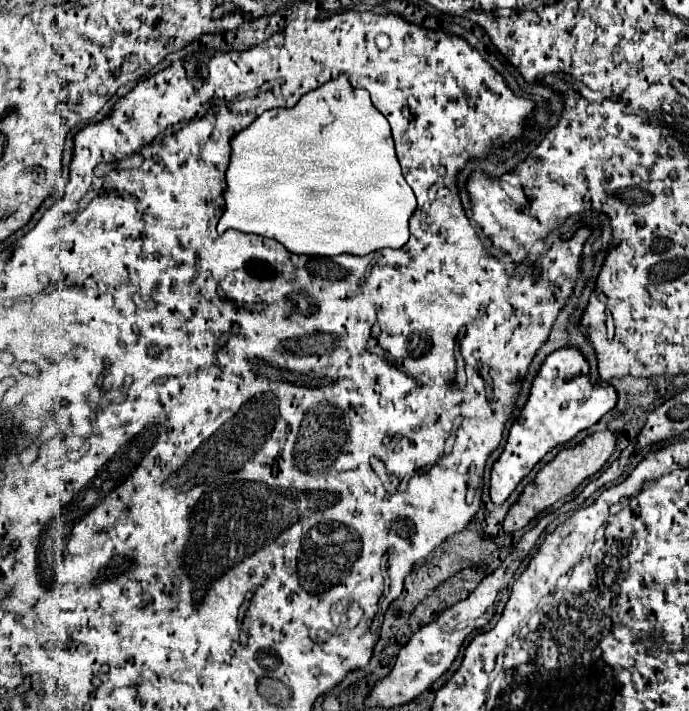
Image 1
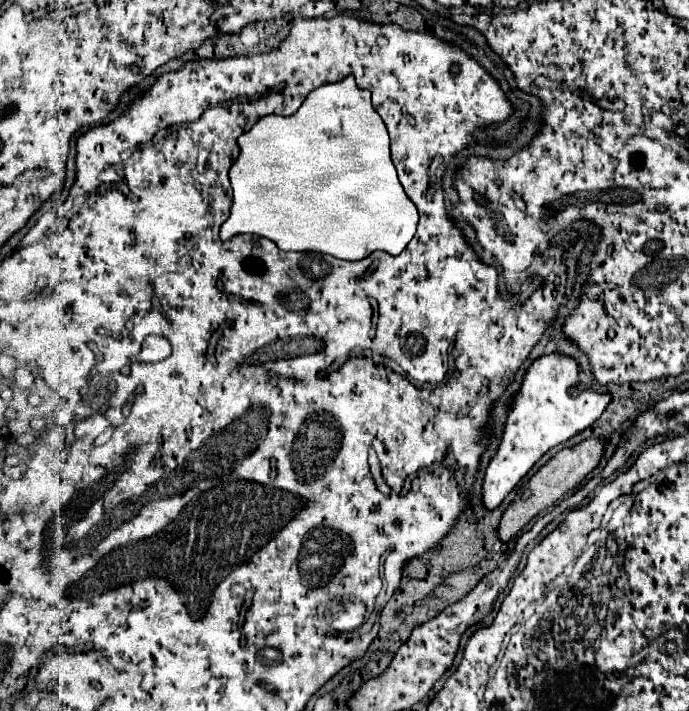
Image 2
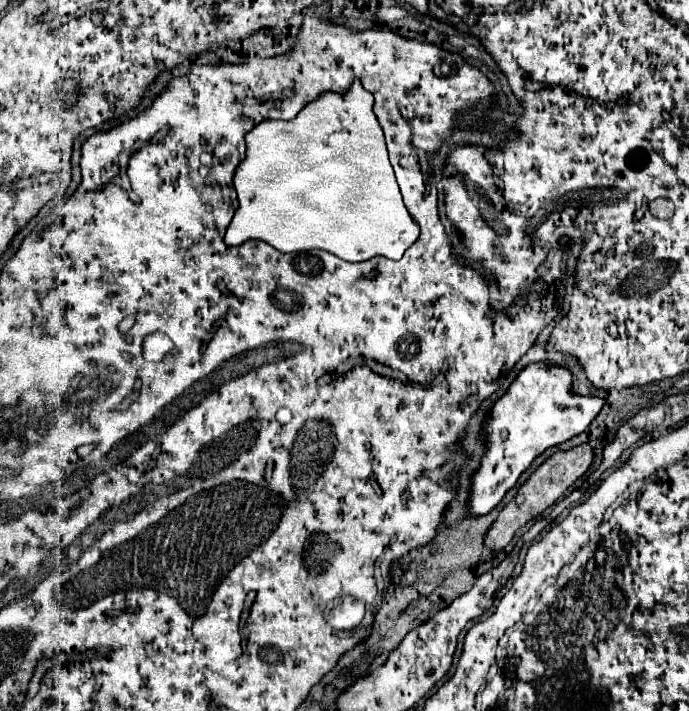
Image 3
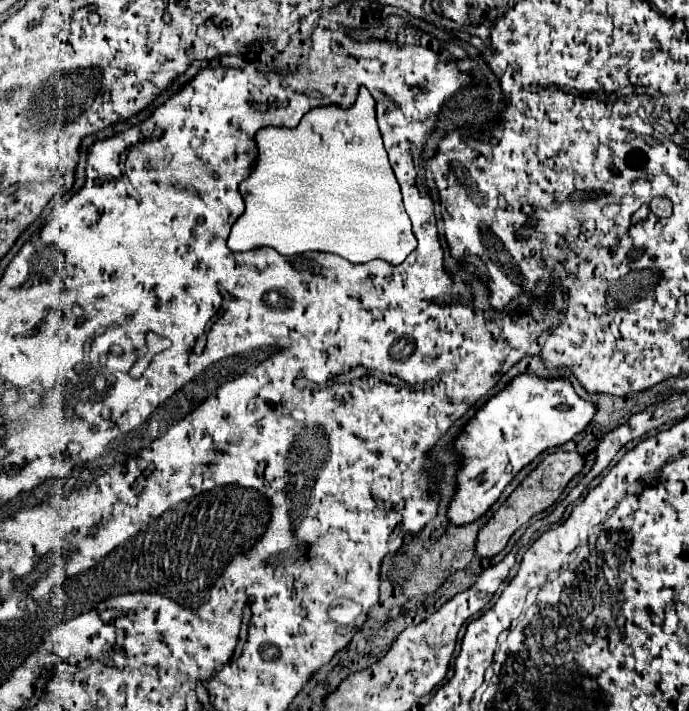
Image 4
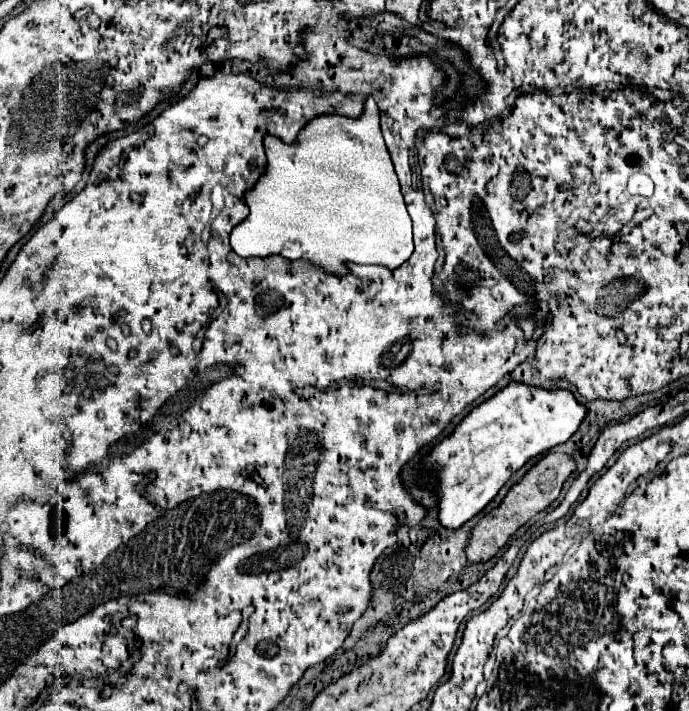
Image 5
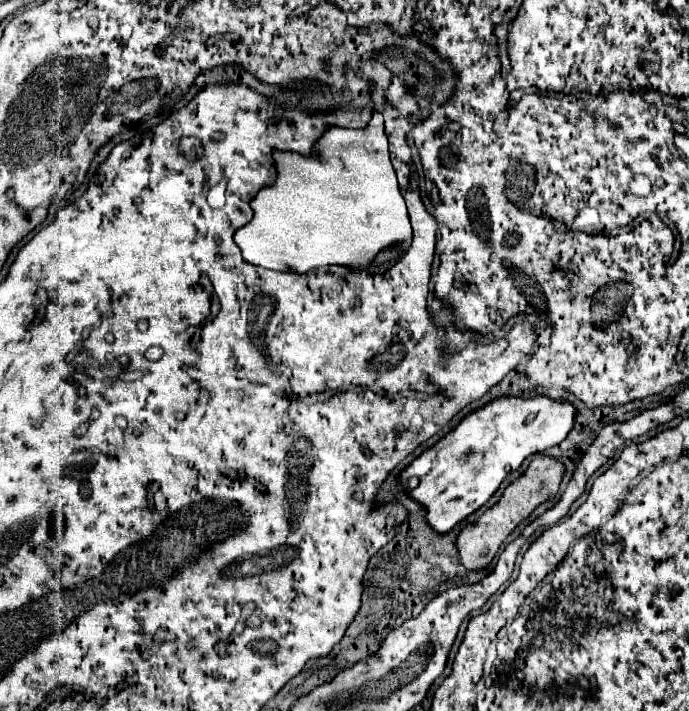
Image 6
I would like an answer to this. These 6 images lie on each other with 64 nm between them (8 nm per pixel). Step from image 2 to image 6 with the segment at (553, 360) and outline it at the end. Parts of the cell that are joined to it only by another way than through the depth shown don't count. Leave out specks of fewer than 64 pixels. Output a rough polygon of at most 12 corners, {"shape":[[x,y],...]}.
{"shape":[[544,394],[470,412],[400,476],[450,532],[576,408]]}

